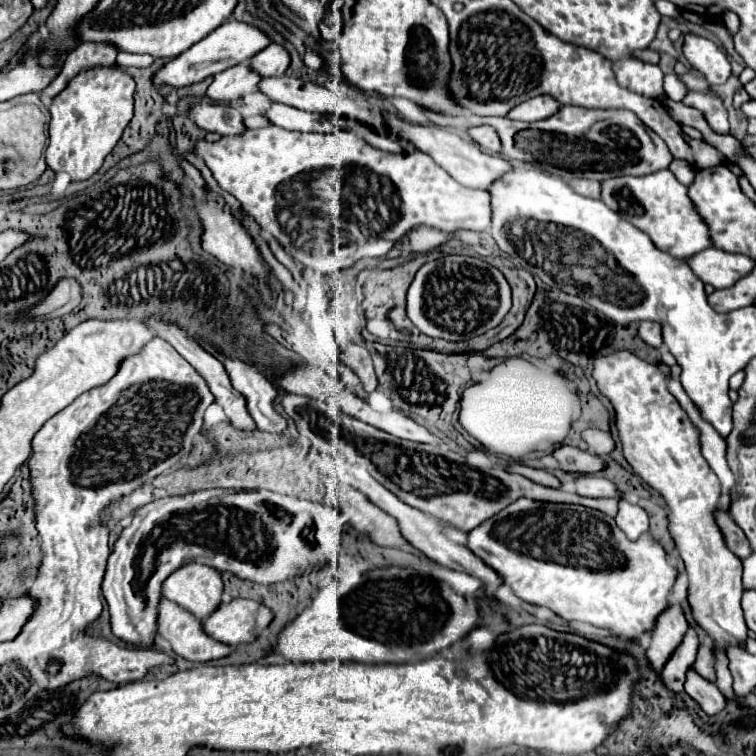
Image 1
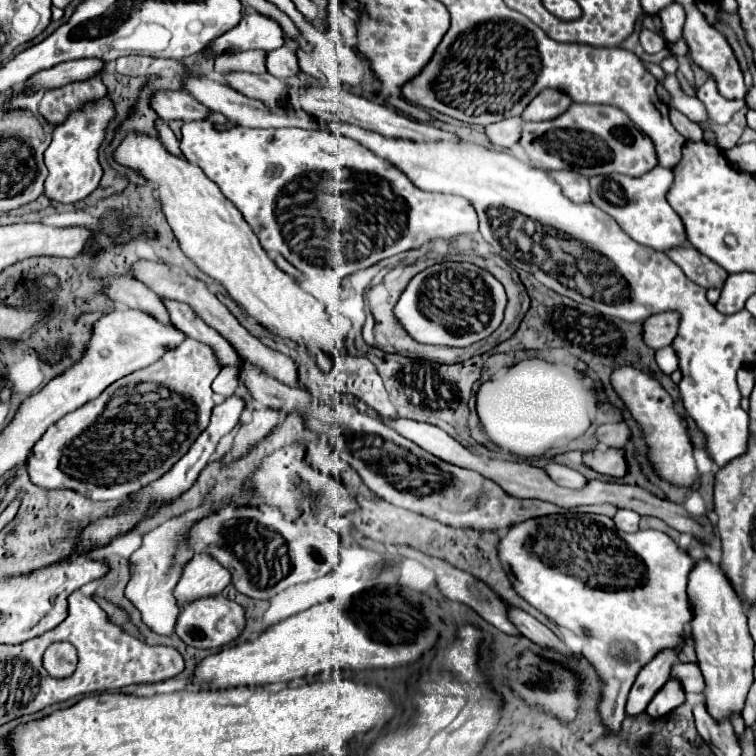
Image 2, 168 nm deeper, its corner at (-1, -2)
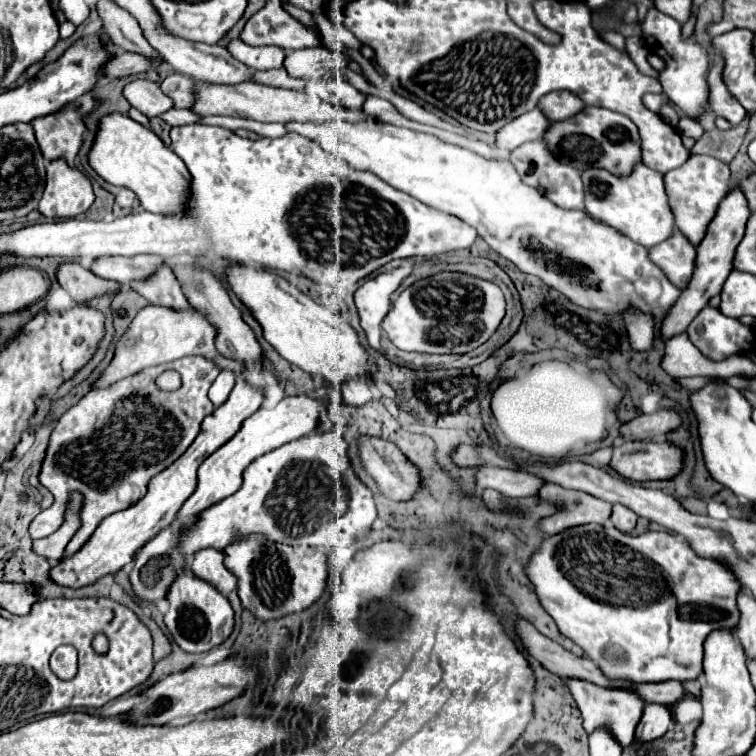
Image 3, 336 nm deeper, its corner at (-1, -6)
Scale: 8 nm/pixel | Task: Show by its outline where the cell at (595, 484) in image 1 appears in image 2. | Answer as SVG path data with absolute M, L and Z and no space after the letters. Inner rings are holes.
M548 463L544 467L544 471L550 475L550 479L562 487L570 487L570 489L580 489L586 485L586 477L582 477L578 471L558 465L558 463Z

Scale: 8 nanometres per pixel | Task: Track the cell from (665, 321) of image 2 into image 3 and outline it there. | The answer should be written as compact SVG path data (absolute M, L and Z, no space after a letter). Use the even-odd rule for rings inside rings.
M736 189L736 191L732 191L732 195L724 197L724 201L718 207L716 217L712 219L712 223L706 231L706 237L702 239L702 243L696 249L698 255L696 255L694 279L690 281L688 289L682 291L680 299L670 307L668 315L662 321L662 327L660 327L662 341L668 341L670 337L684 333L686 327L692 323L692 319L708 305L710 297L714 297L722 291L722 285L732 271L732 257L734 257L736 245L740 243L740 239L744 235L744 223L748 219L748 213L750 213L750 209L748 209L748 203L746 203L746 197L744 197L742 189Z

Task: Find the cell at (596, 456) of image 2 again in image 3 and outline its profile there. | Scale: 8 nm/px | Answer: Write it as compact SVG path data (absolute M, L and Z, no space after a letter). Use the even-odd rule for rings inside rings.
M624 441L614 447L610 467L628 481L670 479L682 467L682 451L672 443Z

